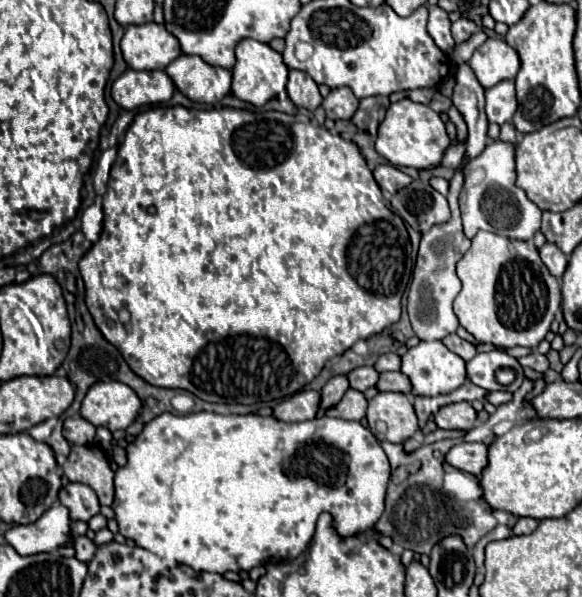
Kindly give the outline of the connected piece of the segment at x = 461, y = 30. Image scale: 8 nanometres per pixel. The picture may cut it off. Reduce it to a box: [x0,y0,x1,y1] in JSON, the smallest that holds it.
[451,20,479,42]

